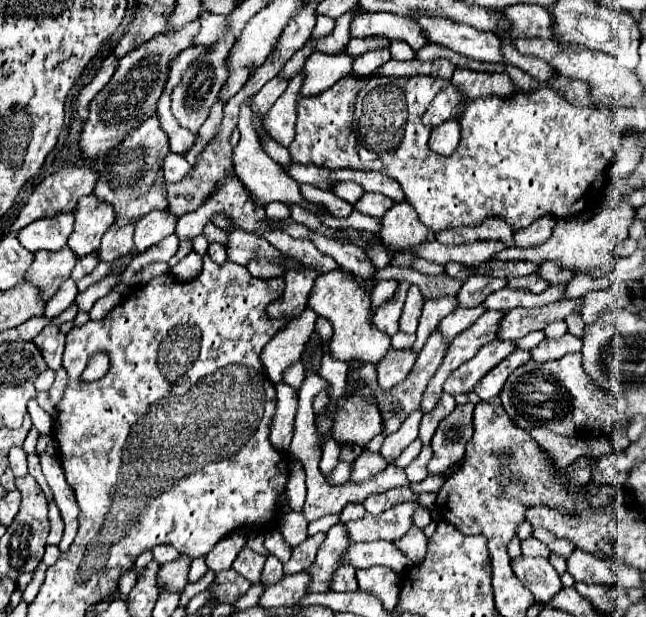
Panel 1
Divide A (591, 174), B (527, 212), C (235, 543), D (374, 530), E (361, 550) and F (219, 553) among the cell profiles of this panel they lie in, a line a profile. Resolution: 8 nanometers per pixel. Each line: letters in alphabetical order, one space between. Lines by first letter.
A B
C F
D
E

